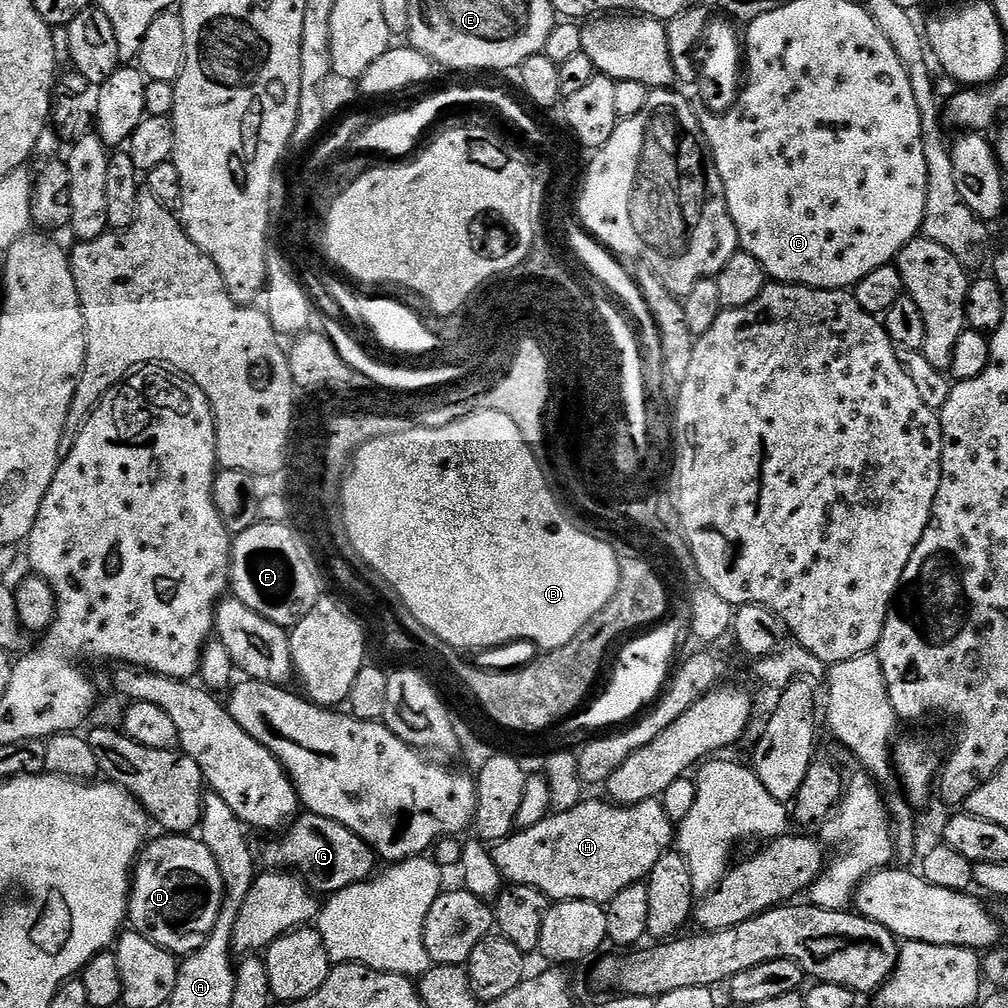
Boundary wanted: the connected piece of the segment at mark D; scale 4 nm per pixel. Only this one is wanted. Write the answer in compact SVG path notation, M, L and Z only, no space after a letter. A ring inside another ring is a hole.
M160 834L160 837L149 839L145 843L141 853L136 857L136 867L131 873L132 892L128 895L128 919L131 931L142 934L142 938L150 938L150 942L154 942L154 946L162 946L167 952L172 953L177 958L183 958L191 954L194 950L198 950L206 942L206 938L213 929L214 922L218 920L221 903L224 901L224 887L222 886L222 876L218 870L218 864L214 862L214 854L210 854L210 850L201 840L192 834Z

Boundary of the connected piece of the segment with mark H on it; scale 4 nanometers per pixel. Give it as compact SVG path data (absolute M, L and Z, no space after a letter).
M585 798L581 800L578 806L574 806L568 812L556 812L550 814L542 822L538 822L538 826L530 826L529 828L521 828L513 831L511 836L507 836L505 840L501 840L499 844L491 849L494 862L498 866L501 877L509 884L521 884L522 886L534 886L538 890L542 890L542 894L546 894L549 901L559 902L562 900L589 900L595 904L606 906L614 898L614 894L626 890L626 886L631 884L639 884L647 881L648 875L654 870L654 866L658 862L658 858L662 858L664 853L669 851L674 844L674 825L671 818L666 814L663 803L659 799L643 800L637 804L622 804L615 802L607 802L603 804L600 800L591 800Z

